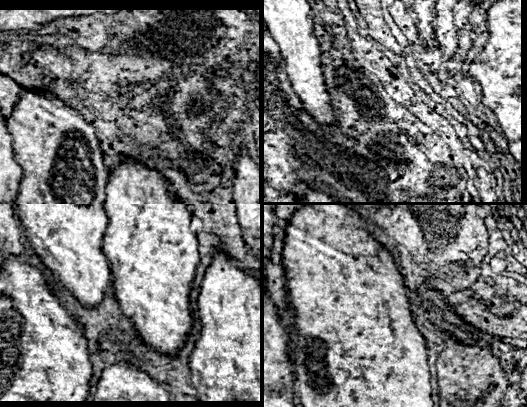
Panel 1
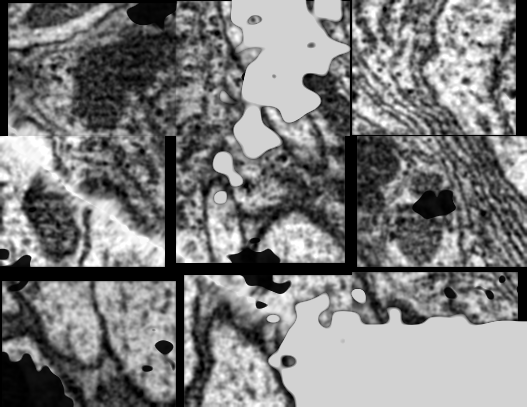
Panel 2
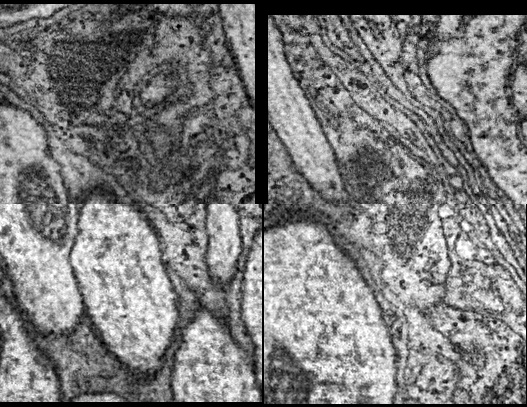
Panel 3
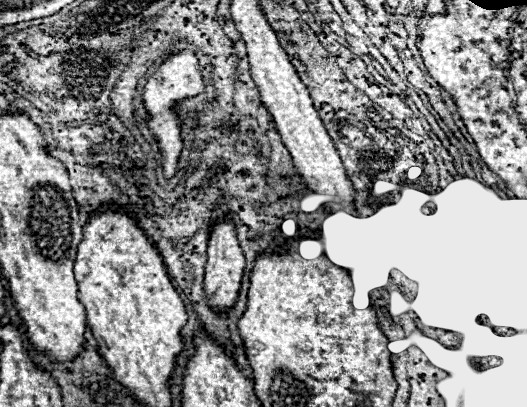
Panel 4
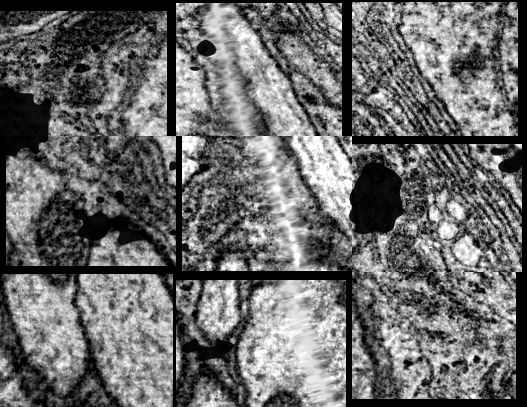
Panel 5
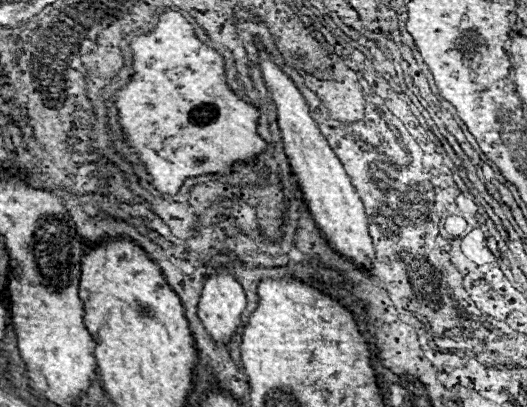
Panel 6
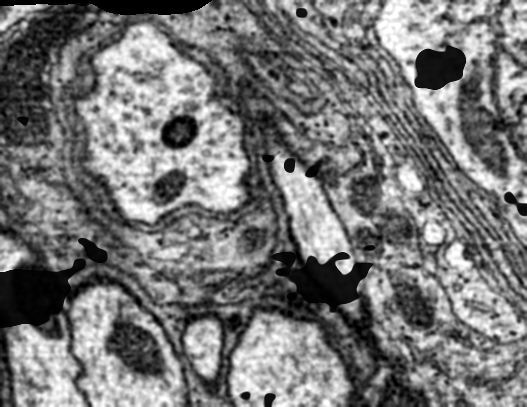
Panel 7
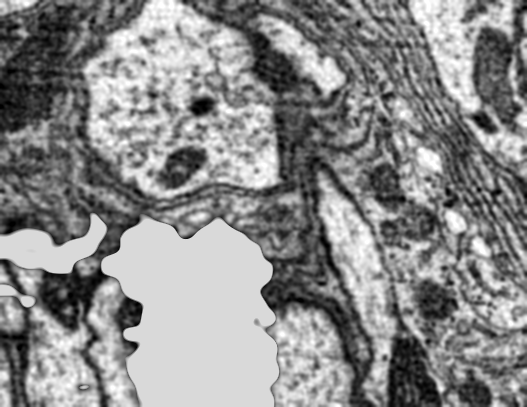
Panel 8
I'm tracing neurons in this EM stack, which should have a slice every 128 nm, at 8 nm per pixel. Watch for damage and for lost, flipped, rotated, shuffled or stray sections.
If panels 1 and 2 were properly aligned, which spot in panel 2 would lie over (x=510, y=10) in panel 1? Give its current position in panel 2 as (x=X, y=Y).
(x=466, y=12)

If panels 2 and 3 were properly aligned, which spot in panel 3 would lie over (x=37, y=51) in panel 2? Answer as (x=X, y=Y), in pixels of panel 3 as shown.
(x=17, y=27)

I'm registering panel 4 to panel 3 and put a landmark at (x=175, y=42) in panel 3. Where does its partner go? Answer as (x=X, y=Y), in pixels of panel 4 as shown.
(x=184, y=39)

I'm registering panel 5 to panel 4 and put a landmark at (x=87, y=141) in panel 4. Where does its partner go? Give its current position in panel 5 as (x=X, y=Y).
(x=95, y=142)

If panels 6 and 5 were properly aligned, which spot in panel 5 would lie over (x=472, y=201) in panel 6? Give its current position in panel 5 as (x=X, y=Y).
(x=465, y=202)

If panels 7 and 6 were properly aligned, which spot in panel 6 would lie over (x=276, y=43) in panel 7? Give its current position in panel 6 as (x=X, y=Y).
(x=306, y=23)

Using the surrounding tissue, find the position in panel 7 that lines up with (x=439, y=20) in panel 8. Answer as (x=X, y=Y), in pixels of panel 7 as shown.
(x=414, y=36)

